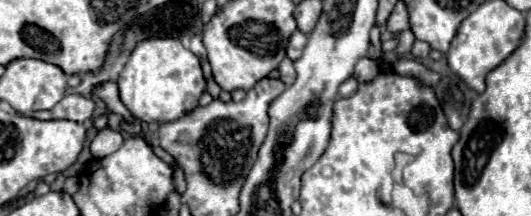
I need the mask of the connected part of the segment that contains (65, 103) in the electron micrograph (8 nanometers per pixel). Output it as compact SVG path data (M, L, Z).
M66 95L52 109L40 111L40 113L28 113L28 117L42 119L42 121L46 121L46 119L72 119L76 123L84 123L86 119L92 117L92 113L94 113L92 99L84 99L80 95Z

